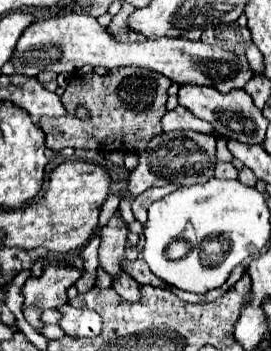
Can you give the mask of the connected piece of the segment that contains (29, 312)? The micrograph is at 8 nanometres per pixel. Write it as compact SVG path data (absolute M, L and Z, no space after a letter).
M32 305L30 309L24 309L24 317L26 317L26 321L40 333L42 331L42 327L44 327L44 323L40 321L40 315L42 315L42 309L38 309L38 305Z

